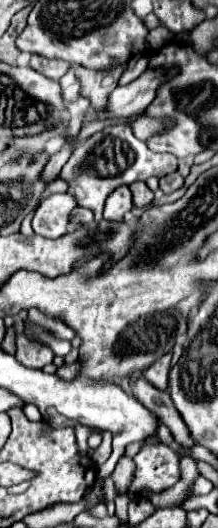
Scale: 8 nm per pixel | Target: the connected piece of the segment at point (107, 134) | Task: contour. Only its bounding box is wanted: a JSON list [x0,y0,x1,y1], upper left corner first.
[61,124,177,220]

